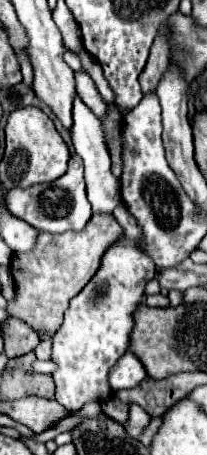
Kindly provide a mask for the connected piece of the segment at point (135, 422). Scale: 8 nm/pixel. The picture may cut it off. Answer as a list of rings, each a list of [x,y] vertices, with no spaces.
[[[132,405],[130,417],[128,417],[128,421],[126,421],[124,429],[128,431],[128,435],[132,435],[132,437],[136,437],[136,439],[138,439],[138,437],[142,435],[142,431],[148,427],[148,423],[150,423],[148,413],[144,413],[144,409],[140,409],[138,405]]]

